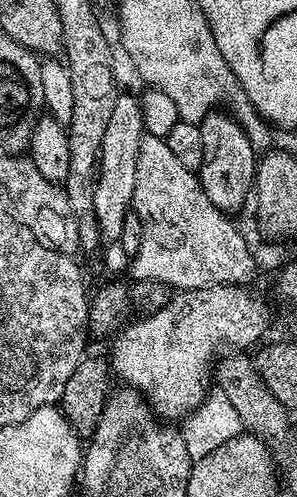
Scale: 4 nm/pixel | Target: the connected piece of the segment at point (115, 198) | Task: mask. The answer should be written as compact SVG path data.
M118 95L115 110L112 111L111 118L108 120L106 134L103 135L94 186L95 214L102 241L120 241L123 222L131 215L139 146L146 134L140 99L136 95L134 97Z

